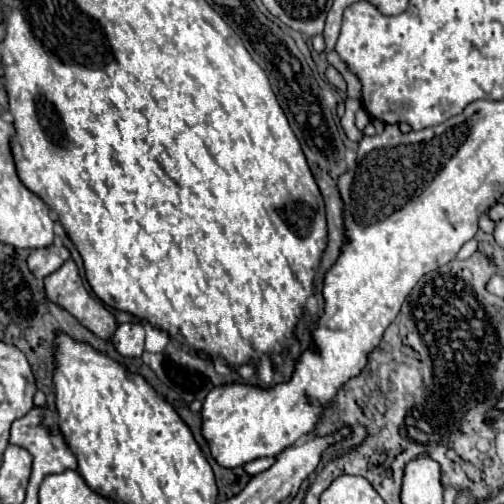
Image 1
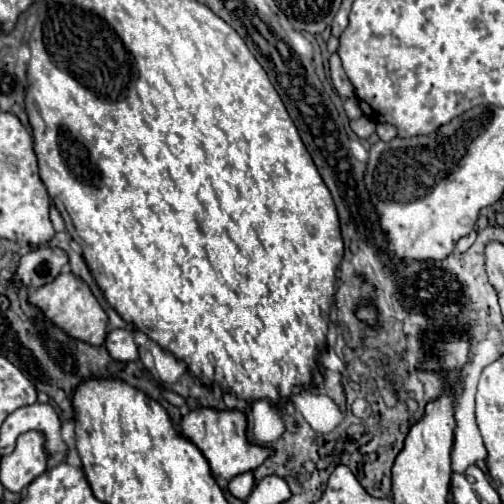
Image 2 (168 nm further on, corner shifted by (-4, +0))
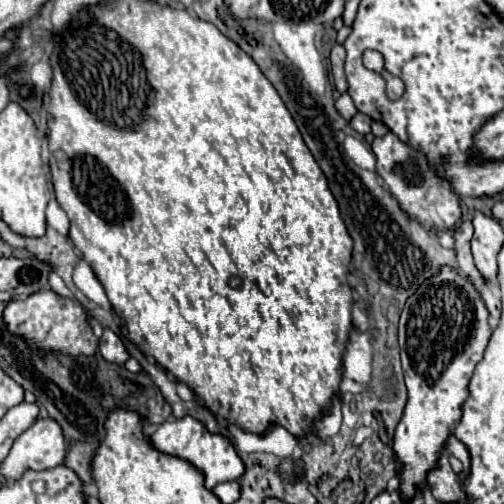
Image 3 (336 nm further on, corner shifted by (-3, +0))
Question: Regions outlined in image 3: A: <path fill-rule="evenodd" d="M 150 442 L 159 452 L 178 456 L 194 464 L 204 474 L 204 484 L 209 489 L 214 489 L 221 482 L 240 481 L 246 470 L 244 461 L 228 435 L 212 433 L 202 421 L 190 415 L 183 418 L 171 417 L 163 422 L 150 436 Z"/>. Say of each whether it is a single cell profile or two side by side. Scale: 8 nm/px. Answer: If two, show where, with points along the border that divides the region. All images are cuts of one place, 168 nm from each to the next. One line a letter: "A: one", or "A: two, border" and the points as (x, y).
A: one

